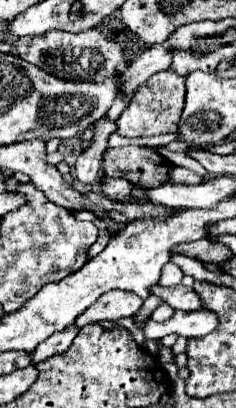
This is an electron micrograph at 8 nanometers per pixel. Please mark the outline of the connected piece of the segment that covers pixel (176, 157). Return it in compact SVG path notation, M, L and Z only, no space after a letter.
M165 146L158 147L157 151L164 159L168 160L170 164L188 168L199 174L202 178L206 178L206 174L208 174L208 172L206 172L200 163L188 157L185 153L170 151Z

